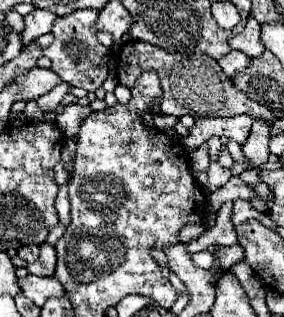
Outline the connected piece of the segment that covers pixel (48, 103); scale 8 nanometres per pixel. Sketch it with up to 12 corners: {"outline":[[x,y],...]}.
{"outline":[[58,84],[36,102],[42,112],[56,112],[70,84]]}

